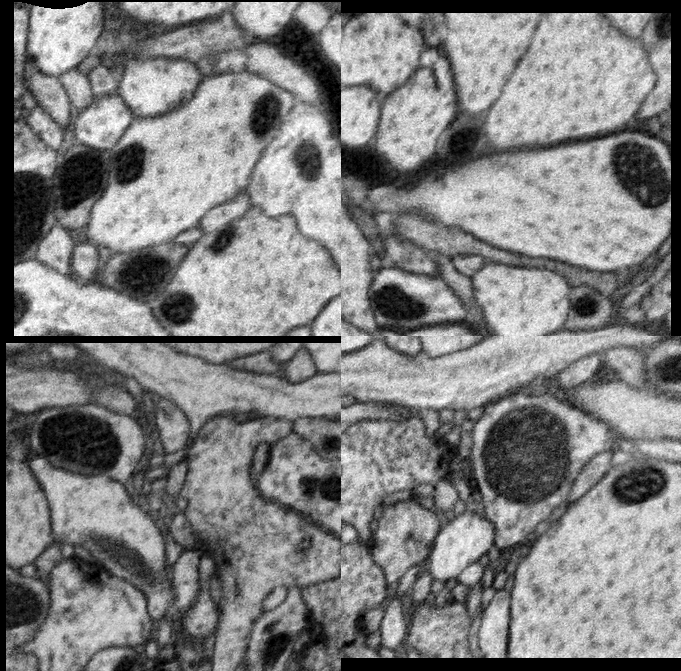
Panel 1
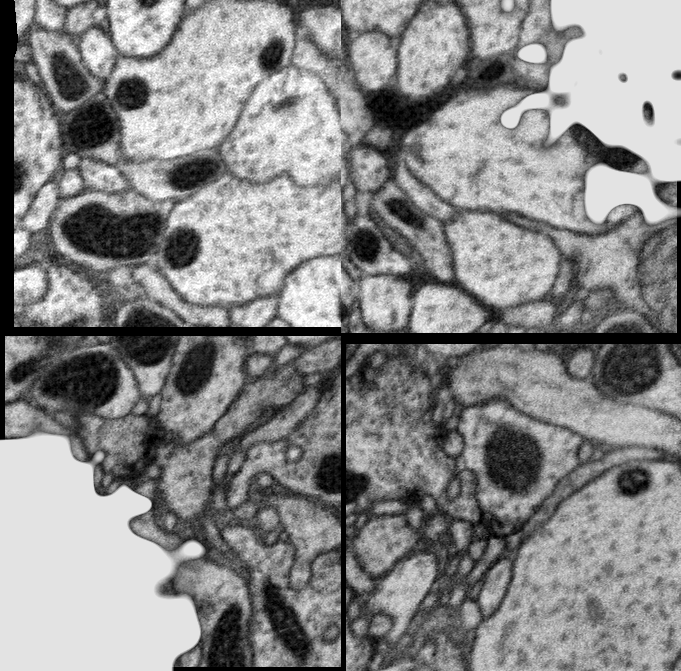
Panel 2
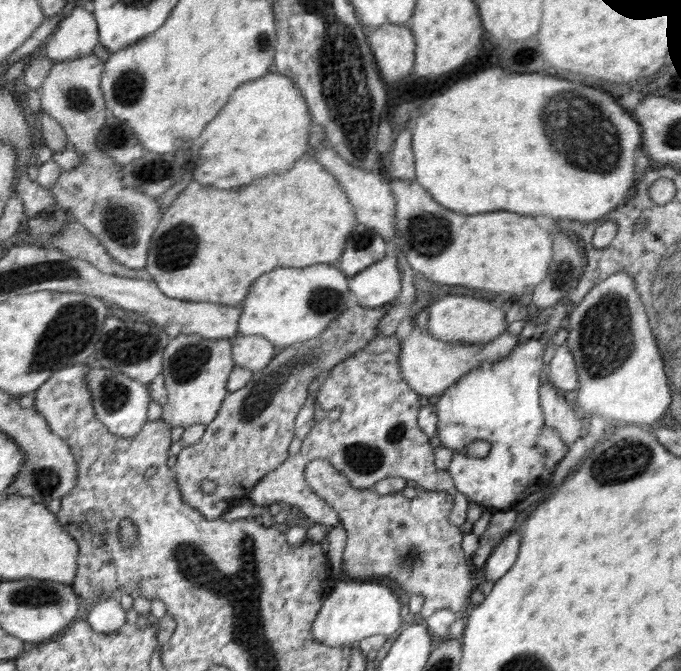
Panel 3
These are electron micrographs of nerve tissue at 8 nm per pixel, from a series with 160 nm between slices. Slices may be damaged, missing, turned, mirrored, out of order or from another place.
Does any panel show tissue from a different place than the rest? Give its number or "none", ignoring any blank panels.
none

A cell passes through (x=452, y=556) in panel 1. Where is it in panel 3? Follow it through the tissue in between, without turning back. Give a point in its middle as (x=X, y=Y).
(x=355, y=611)

